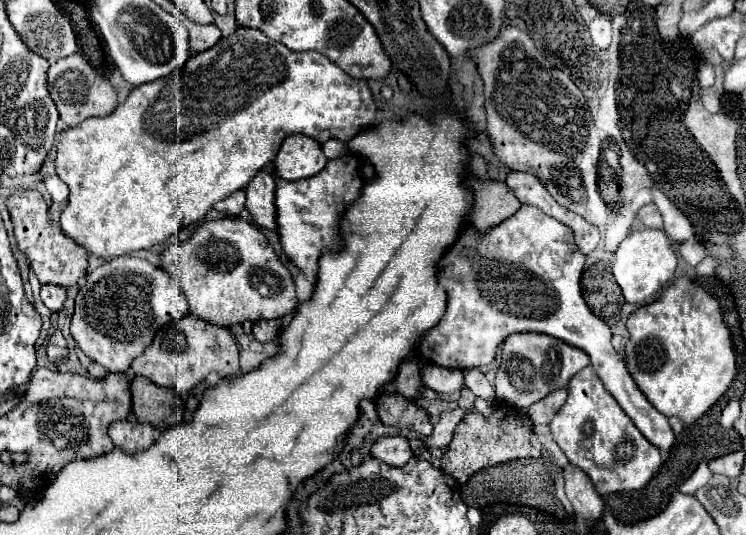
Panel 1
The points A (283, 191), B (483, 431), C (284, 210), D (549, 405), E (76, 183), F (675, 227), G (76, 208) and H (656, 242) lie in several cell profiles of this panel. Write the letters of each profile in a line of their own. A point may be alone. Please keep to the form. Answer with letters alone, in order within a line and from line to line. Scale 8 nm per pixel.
A C
B
D
E G
F
H

